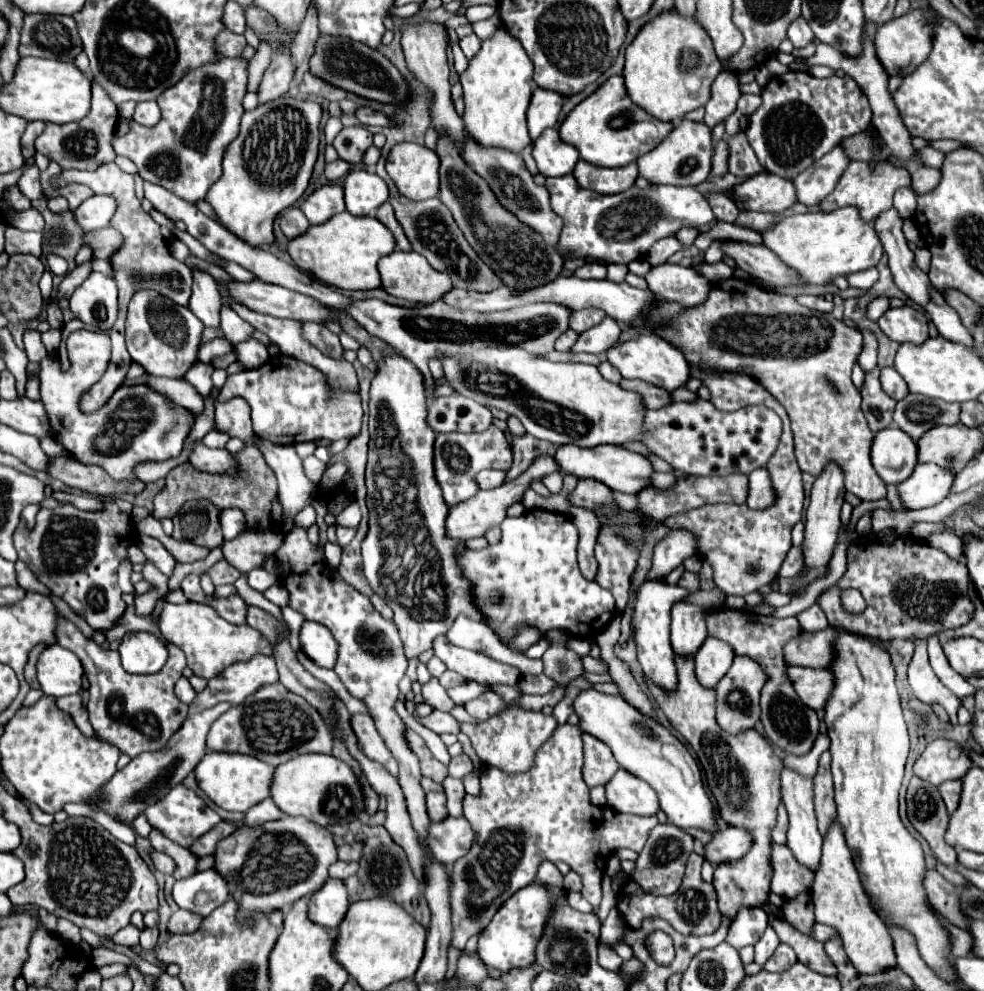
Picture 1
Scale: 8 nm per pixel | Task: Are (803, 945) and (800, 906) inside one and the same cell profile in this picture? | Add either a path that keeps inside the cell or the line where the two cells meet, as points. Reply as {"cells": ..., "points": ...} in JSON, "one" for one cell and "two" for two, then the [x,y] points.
{"cells":"two","points":[[782,918],[786,919],[786,922],[789,922],[798,932],[804,933],[807,936],[811,936]]}

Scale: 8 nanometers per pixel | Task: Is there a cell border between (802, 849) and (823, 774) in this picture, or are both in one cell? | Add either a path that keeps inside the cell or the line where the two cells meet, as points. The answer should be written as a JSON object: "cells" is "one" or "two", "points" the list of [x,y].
{"cells":"two","points":[[813,779],[813,803],[815,808],[815,815],[817,818],[817,825],[820,834],[823,835]]}

